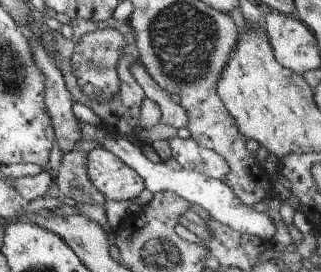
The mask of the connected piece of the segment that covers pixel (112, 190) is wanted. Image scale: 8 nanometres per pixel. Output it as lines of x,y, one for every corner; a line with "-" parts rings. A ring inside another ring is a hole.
100,147
87,153
85,166
90,183
106,200
128,201
145,188
142,179
133,169

